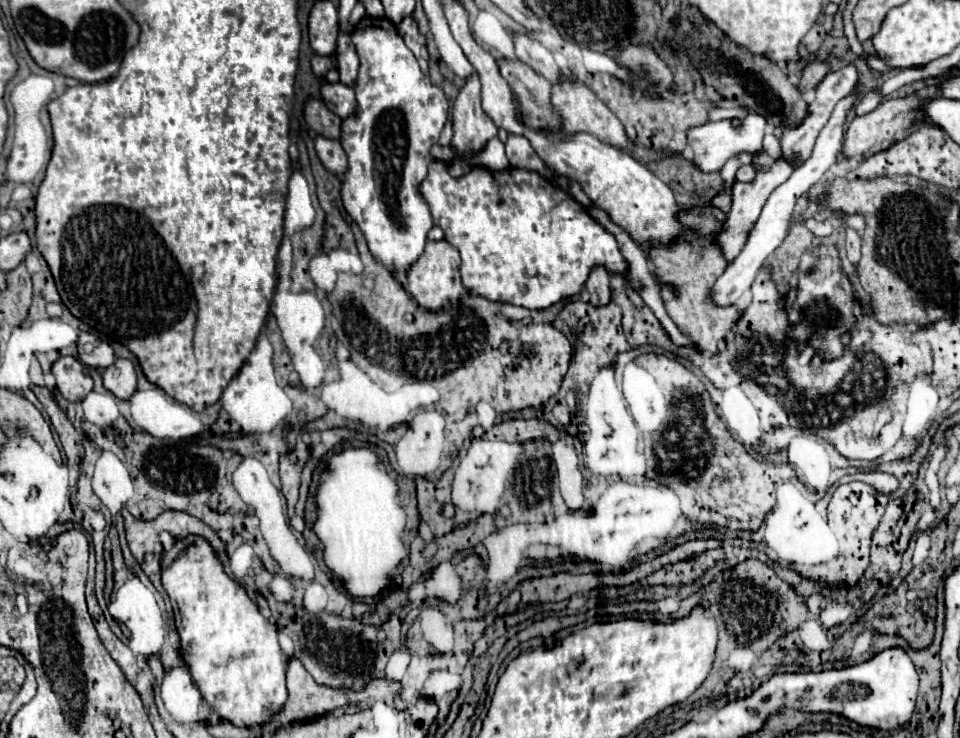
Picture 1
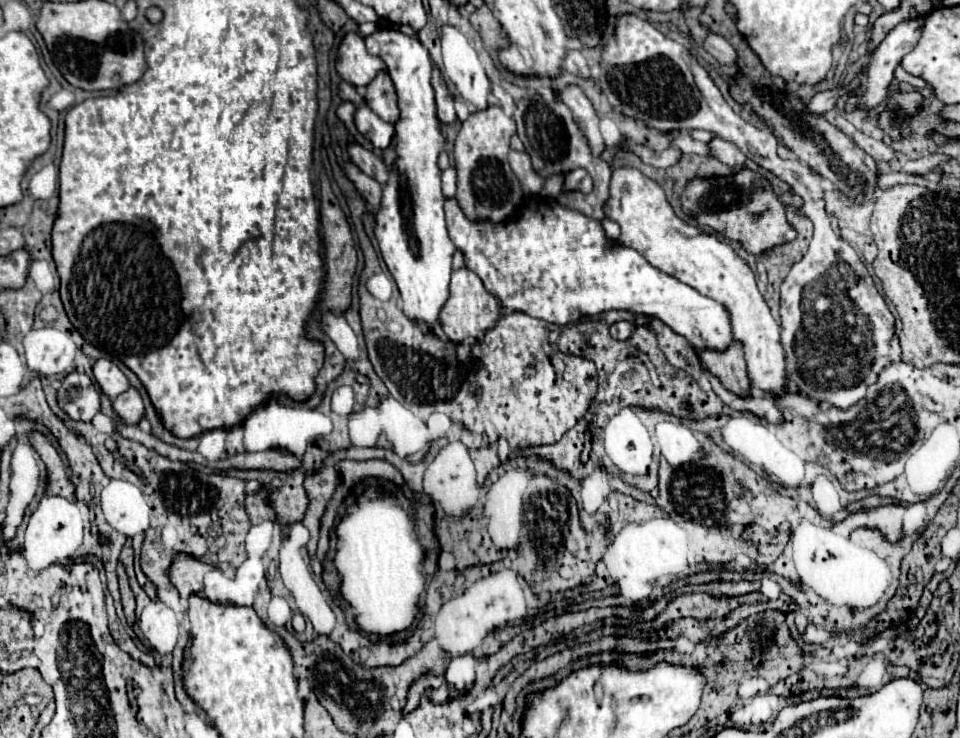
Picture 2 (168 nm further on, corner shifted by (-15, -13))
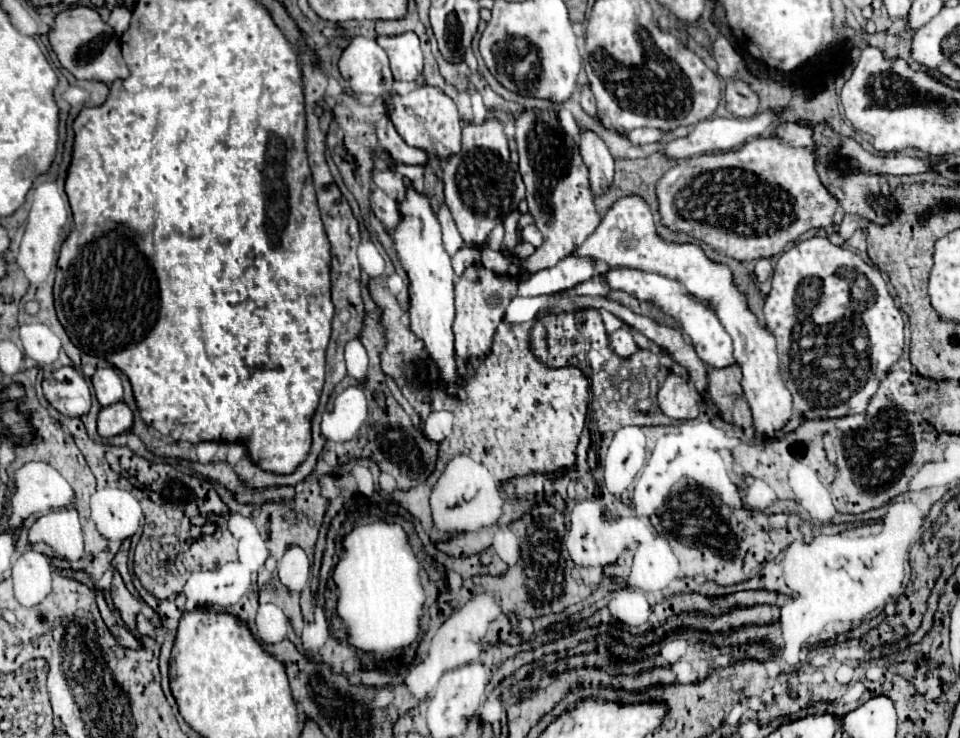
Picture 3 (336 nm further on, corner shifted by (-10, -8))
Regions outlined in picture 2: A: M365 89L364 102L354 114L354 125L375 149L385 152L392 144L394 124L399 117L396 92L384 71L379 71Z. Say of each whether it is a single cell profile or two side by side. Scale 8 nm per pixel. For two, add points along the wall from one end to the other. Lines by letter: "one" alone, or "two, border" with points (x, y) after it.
A: two, border (363, 103), (381, 118), (393, 124)

